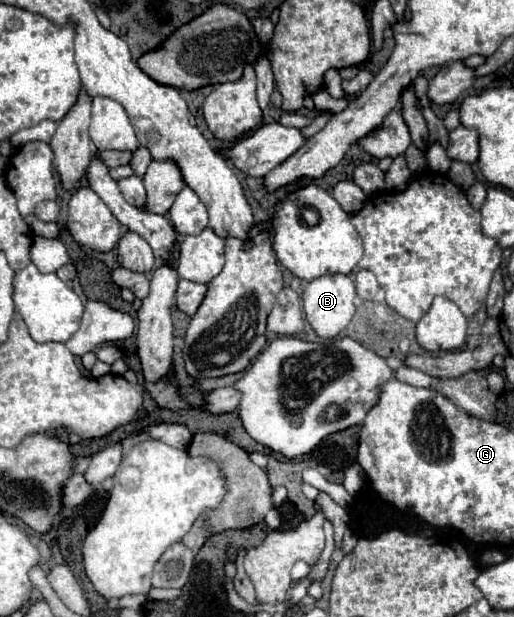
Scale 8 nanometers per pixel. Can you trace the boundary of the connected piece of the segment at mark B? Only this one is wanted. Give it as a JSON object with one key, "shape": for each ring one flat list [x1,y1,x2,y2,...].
{"shape":[[321,275,313,279,303,291,303,309,307,321,315,329,315,333,323,339,337,337,353,319,355,305,353,305,353,279,349,275]]}

